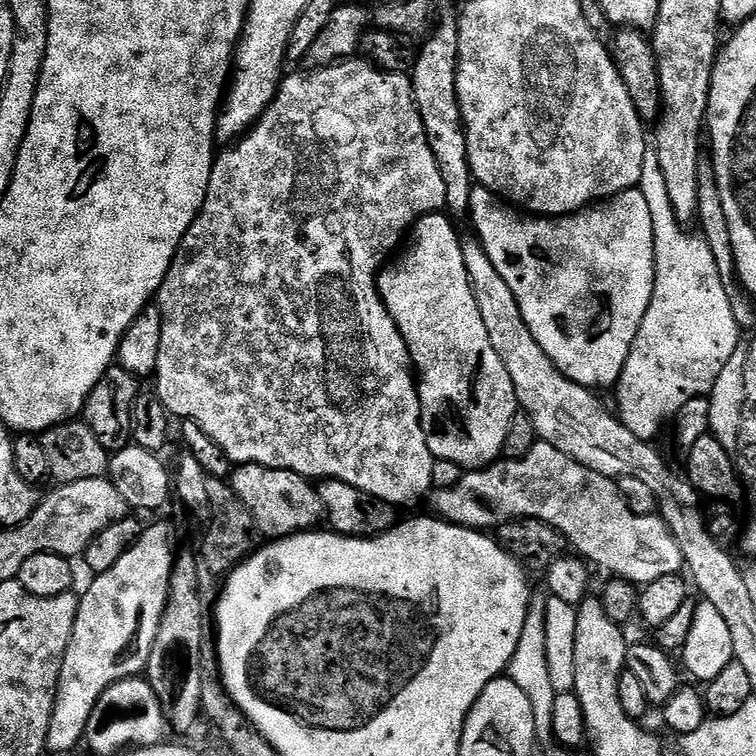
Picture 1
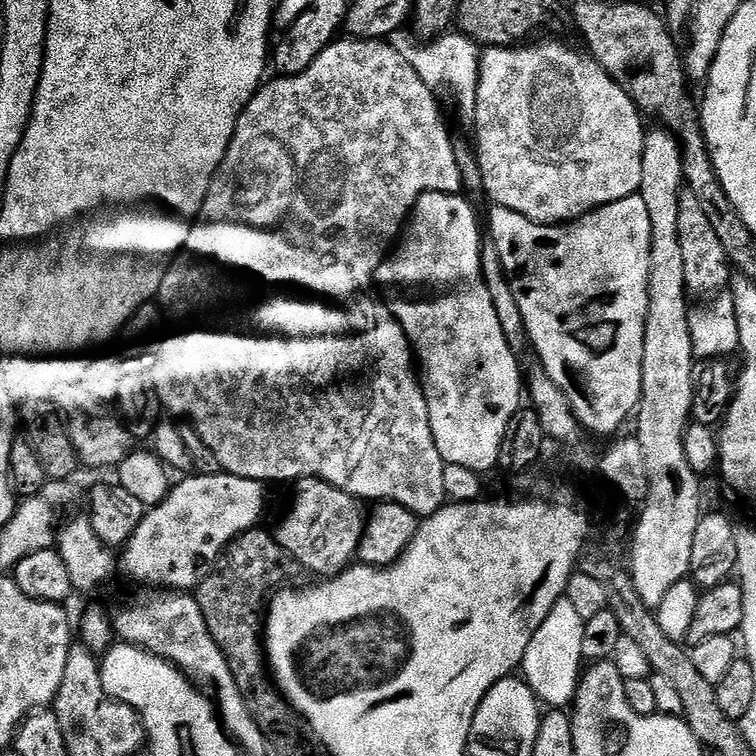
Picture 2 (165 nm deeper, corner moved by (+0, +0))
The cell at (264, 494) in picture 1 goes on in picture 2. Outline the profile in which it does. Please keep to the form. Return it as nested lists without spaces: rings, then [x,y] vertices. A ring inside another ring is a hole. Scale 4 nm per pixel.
[[[318,478],[301,480],[295,488],[292,509],[280,529],[275,529],[276,540],[305,573],[313,572],[316,578],[339,576],[357,559],[366,527],[365,505],[346,494],[346,490],[338,490],[338,486],[330,486],[330,482]]]

